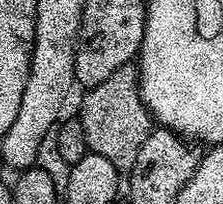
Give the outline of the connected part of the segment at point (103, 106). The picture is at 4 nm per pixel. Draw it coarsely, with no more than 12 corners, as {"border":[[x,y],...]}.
{"border":[[138,65],[82,100],[89,151],[129,173],[152,129]]}

